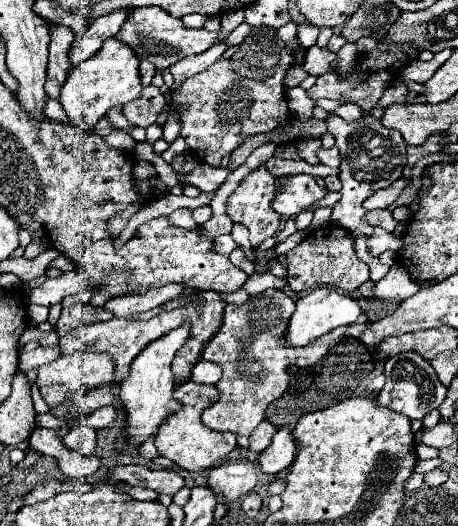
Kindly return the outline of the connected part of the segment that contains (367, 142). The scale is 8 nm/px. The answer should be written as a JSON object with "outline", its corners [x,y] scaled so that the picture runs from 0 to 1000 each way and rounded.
{"outline":[[[723,219],[714,230],[714,249],[731,260],[731,279],[745,291],[745,317],[740,317],[740,340],[745,340],[745,378],[727,394],[723,420],[731,428],[745,428],[753,435],[788,439],[797,449],[814,441],[803,424],[793,424],[793,409],[801,405],[793,394],[793,382],[806,378],[828,359],[841,359],[845,352],[862,348],[889,314],[889,276],[876,260],[876,253],[845,245],[832,238],[832,226],[814,219],[793,219],[779,230],[749,230],[745,222]]]}

